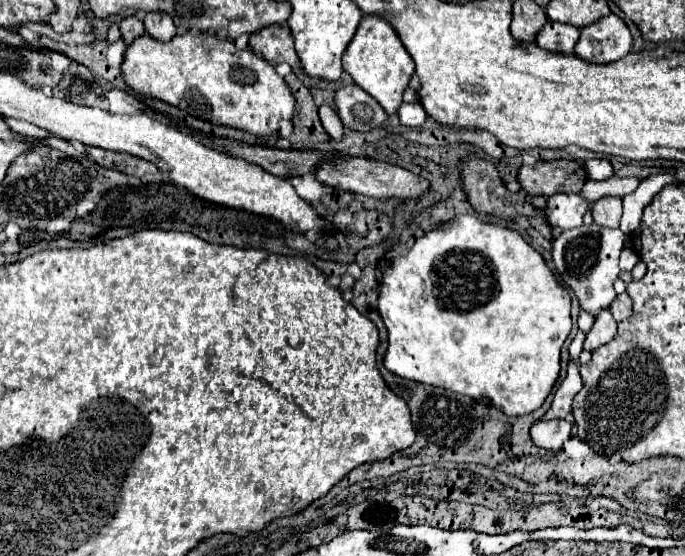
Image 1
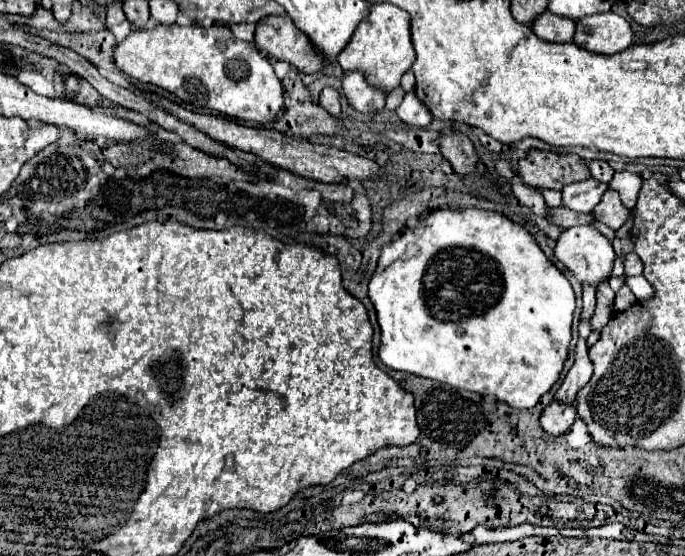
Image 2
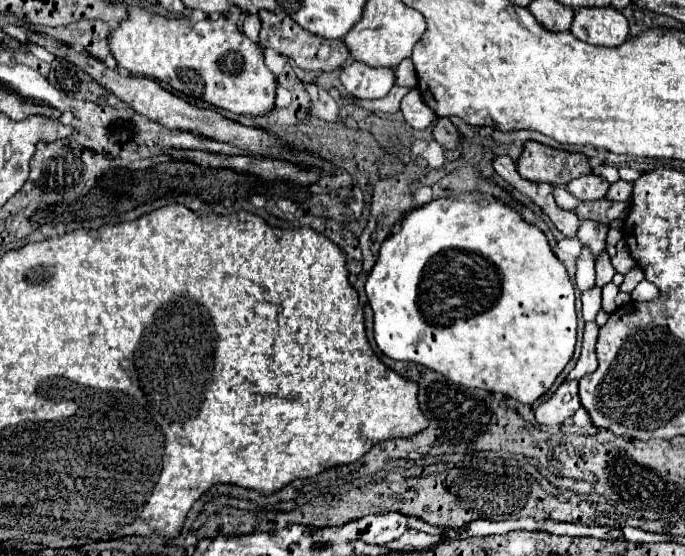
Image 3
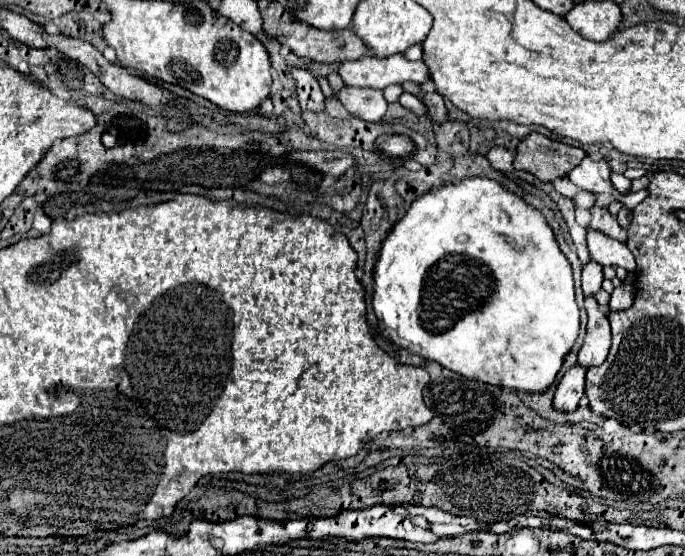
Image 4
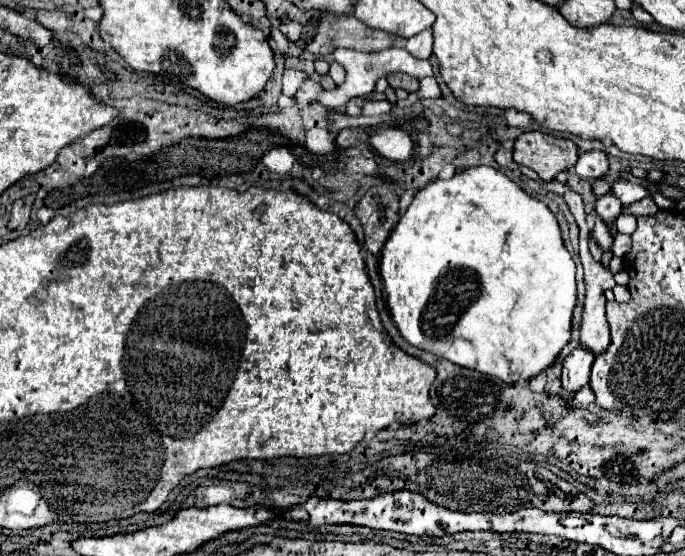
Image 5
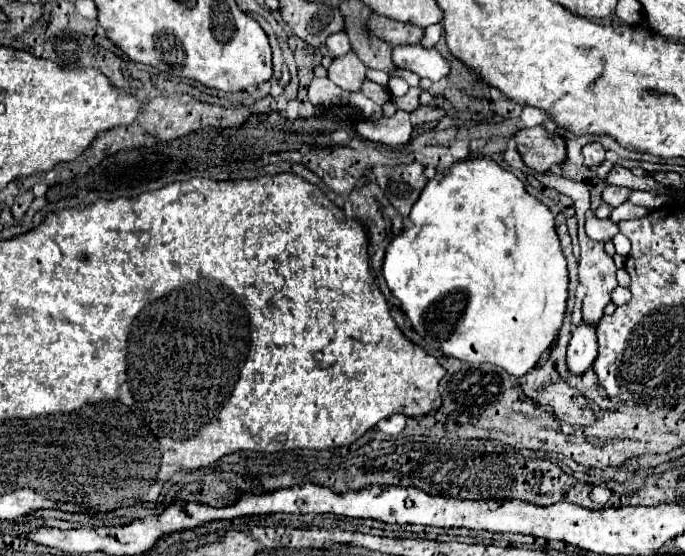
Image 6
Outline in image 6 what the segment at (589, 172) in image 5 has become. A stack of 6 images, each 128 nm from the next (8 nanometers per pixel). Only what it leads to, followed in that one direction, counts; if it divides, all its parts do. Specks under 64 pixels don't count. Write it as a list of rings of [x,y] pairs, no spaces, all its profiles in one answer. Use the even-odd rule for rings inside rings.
[[[592,142],[592,144],[586,144],[582,148],[582,154],[584,154],[584,164],[586,166],[598,166],[602,160],[604,160],[604,146],[598,144],[598,142]]]

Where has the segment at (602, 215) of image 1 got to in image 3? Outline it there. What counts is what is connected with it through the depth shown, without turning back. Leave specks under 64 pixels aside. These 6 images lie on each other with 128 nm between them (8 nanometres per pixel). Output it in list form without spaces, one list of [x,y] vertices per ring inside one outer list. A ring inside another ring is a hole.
[[[626,180],[614,182],[606,194],[608,200],[628,200],[630,196],[632,196],[632,182],[626,182]]]

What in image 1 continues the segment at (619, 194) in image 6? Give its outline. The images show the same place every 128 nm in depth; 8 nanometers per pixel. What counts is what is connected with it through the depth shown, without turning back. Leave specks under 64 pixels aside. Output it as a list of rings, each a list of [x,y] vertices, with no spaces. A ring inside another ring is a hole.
[[[598,224],[572,228],[568,232],[562,232],[554,240],[552,260],[554,260],[556,272],[562,280],[562,284],[568,290],[574,290],[574,294],[580,300],[580,308],[584,308],[586,312],[590,312],[594,316],[602,308],[608,308],[612,304],[612,300],[616,298],[612,284],[620,274],[618,258],[620,258],[624,240],[626,240],[626,236],[620,230],[604,228],[604,226],[598,226]]]

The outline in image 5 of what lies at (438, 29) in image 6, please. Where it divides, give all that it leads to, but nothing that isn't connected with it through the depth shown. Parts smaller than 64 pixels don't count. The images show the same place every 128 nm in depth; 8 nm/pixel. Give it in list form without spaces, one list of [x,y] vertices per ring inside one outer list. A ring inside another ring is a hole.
[[[432,28],[424,30],[422,34],[416,34],[406,40],[406,50],[414,54],[416,58],[430,58],[432,56]]]

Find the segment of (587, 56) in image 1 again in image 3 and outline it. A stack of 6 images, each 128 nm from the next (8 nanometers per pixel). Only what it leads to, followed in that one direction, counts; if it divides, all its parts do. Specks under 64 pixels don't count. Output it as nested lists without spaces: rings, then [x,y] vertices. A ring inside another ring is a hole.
[[[612,6],[580,8],[574,14],[570,32],[592,46],[618,46],[628,38],[628,20]]]

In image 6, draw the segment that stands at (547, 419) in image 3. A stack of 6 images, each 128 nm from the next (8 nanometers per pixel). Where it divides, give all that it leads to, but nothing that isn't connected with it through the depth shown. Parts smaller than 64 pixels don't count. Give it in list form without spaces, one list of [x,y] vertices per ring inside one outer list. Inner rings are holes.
[[[584,320],[580,322],[580,326],[576,326],[572,330],[572,338],[568,344],[568,368],[574,374],[584,374],[592,362],[596,360],[596,352],[598,350],[598,340],[596,340],[596,328],[592,328],[592,324],[584,324]]]

